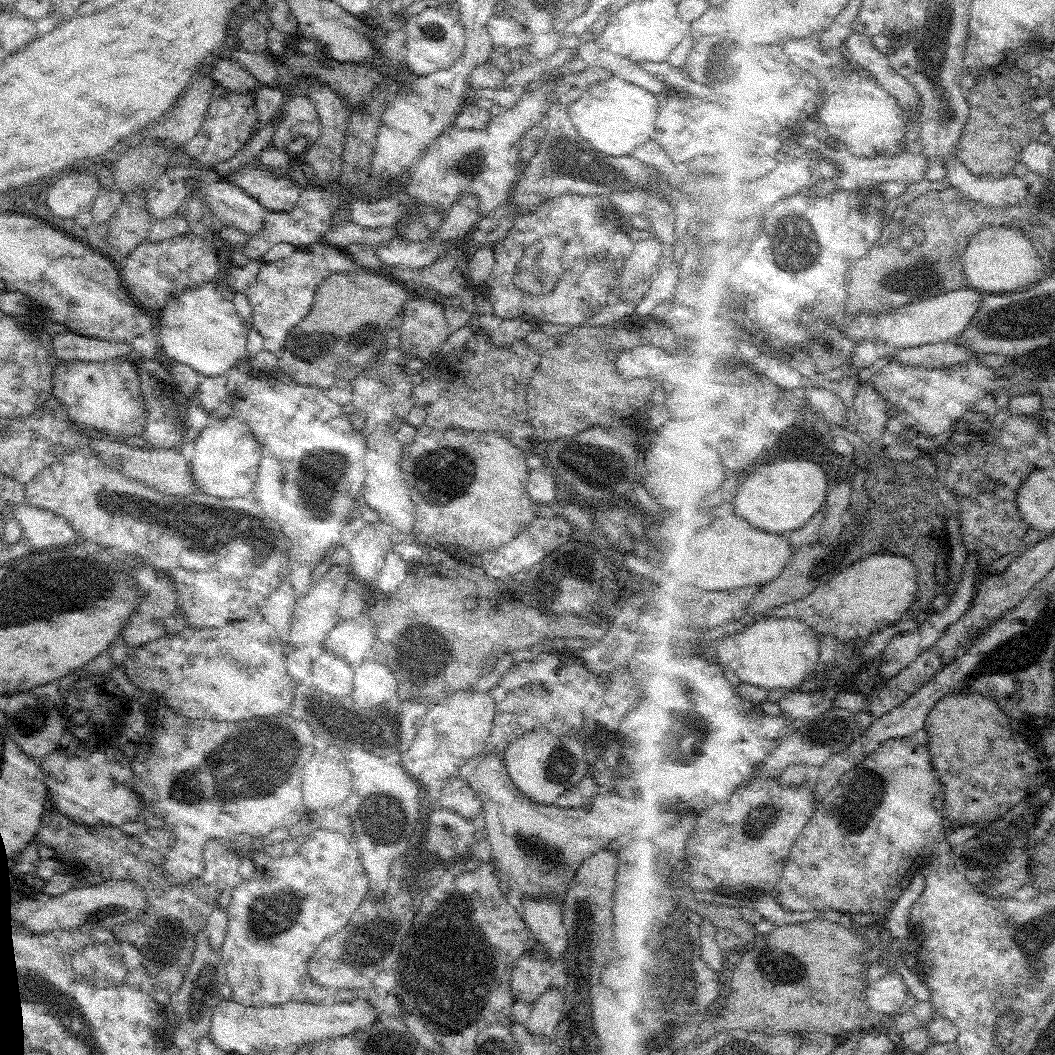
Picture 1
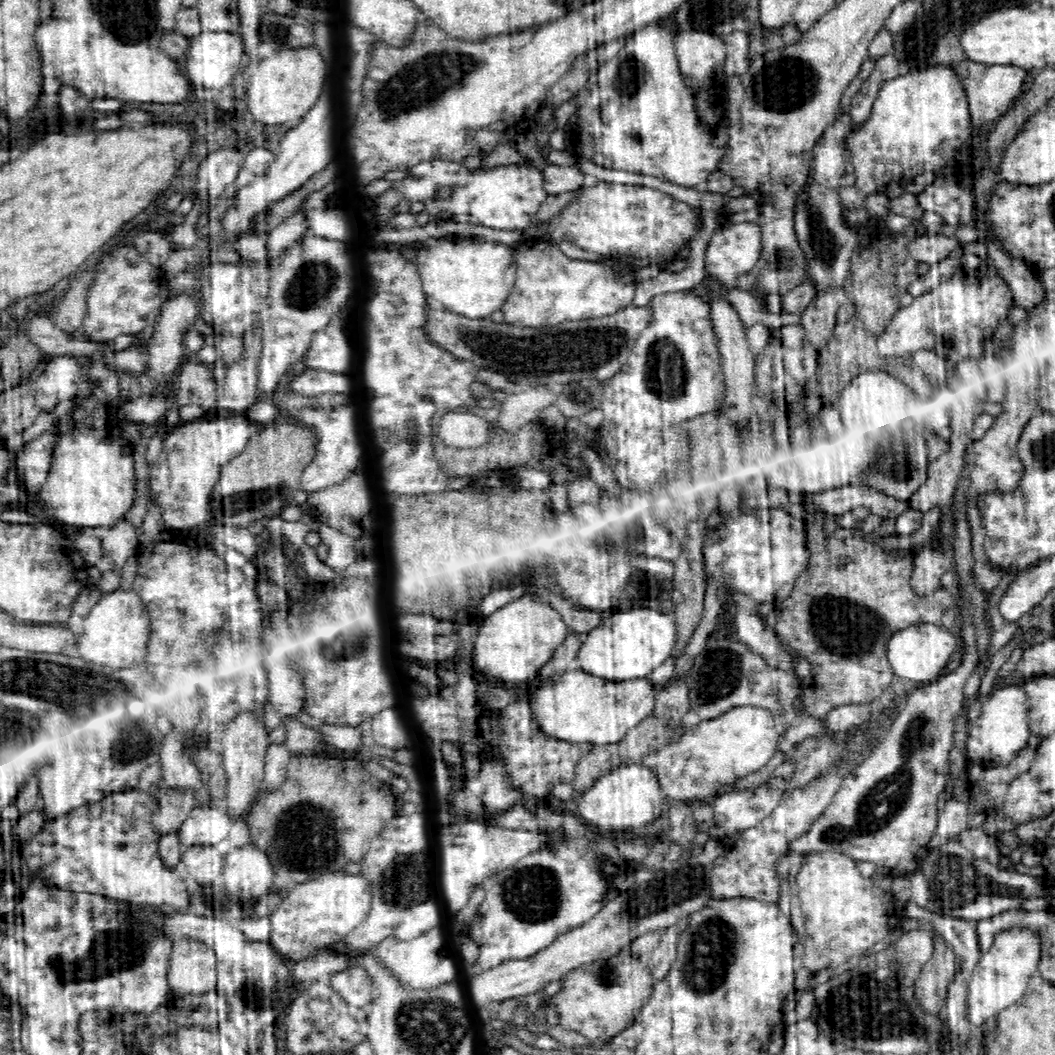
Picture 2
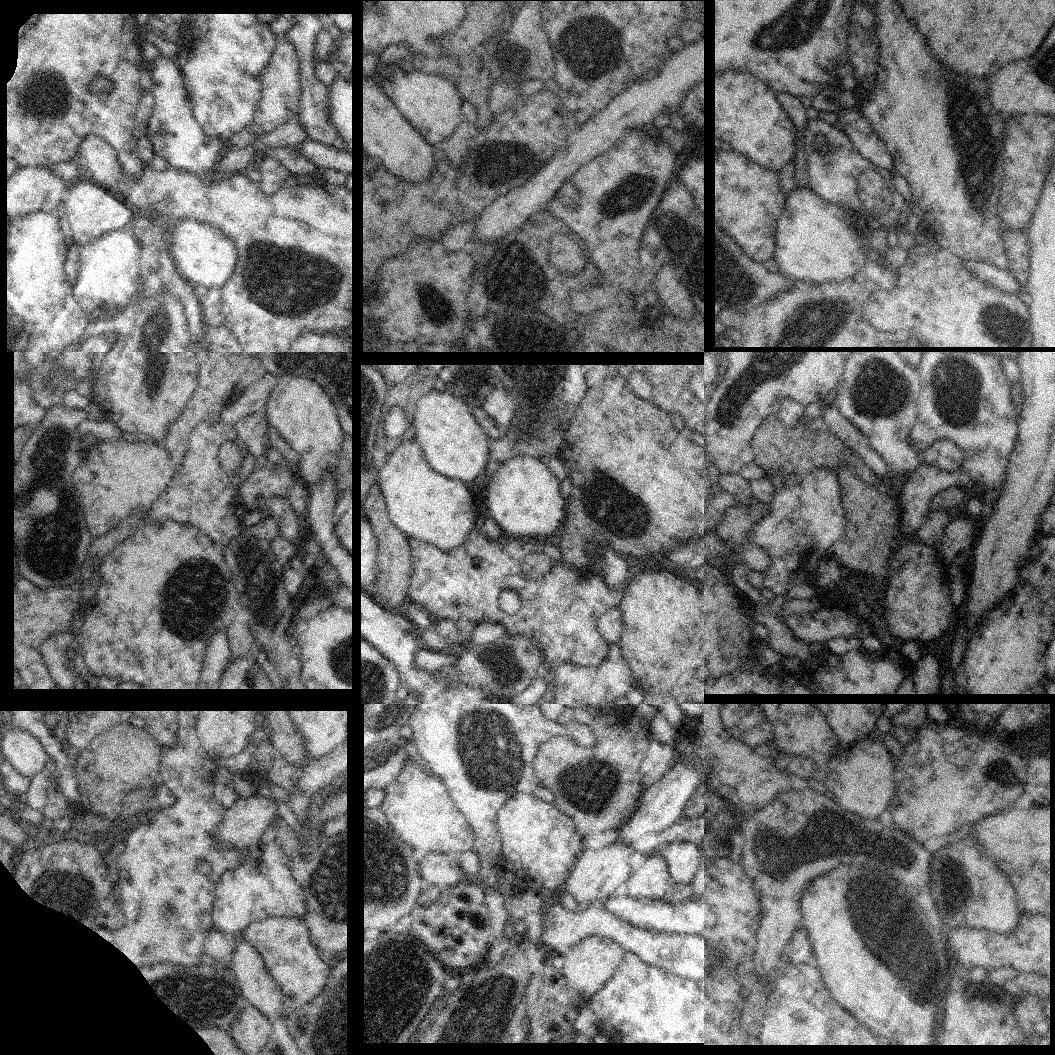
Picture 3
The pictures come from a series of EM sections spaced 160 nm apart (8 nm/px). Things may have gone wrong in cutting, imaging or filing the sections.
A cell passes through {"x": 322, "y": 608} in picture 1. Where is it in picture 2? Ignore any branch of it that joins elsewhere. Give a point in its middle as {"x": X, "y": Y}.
{"x": 174, "y": 806}

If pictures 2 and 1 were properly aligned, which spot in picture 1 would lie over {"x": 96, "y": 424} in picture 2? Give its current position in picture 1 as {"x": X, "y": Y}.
{"x": 200, "y": 263}

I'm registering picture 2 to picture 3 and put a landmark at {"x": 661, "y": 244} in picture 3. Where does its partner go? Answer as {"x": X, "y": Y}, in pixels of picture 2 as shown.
{"x": 599, "y": 369}

